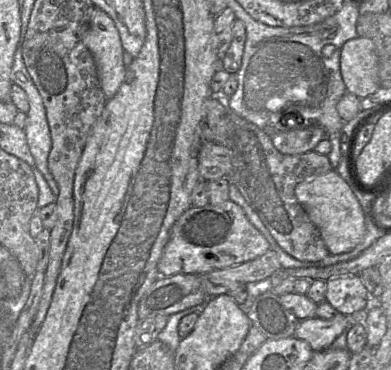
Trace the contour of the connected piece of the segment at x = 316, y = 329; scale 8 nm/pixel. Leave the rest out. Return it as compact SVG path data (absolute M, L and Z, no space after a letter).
M337 314L334 318L323 320L317 317L299 322L293 337L306 341L314 352L330 348L336 338L347 331L354 322L363 322L361 316Z

